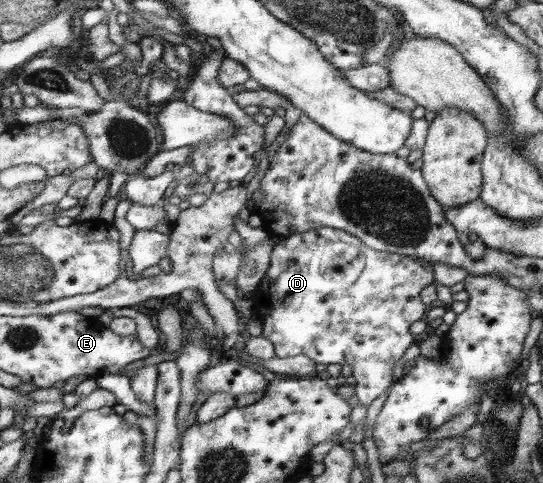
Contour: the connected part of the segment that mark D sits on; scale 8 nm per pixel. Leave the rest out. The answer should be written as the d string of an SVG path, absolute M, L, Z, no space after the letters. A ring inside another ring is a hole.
M318 227L306 231L304 233L296 233L294 235L282 238L278 245L274 245L272 255L270 255L270 265L260 282L260 285L253 292L253 317L262 323L262 336L269 339L274 346L275 354L278 357L288 357L292 355L307 355L312 361L332 365L339 363L340 365L351 365L353 376L356 379L356 385L353 387L358 403L368 407L378 397L384 395L384 392L390 390L392 385L392 369L394 363L406 353L408 347L414 343L414 335L411 332L411 325L415 321L420 321L424 315L427 315L426 305L420 299L421 293L425 288L434 283L434 266L426 261L420 261L416 257L400 255L398 253L387 253L384 251L376 251L371 249L355 234L348 233L347 230L334 229L332 227Z

